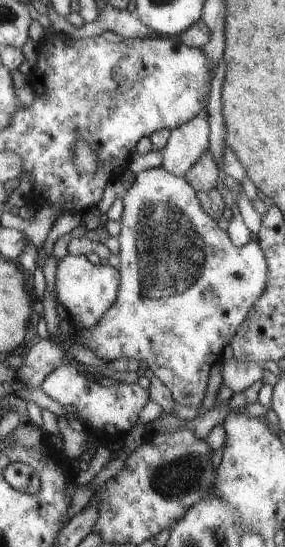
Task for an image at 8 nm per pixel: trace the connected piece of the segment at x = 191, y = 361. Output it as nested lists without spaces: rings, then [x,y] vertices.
[[[162,164],[153,168],[149,168],[145,171],[139,172],[132,181],[131,187],[124,192],[121,197],[124,205],[124,210],[120,220],[120,234],[118,240],[120,241],[120,265],[119,271],[121,272],[121,283],[118,287],[117,301],[114,305],[102,315],[99,322],[94,326],[88,327],[84,330],[77,330],[68,324],[64,325],[62,333],[59,337],[51,337],[49,339],[43,338],[36,345],[33,345],[29,352],[24,355],[23,366],[16,371],[16,378],[19,378],[24,384],[29,384],[33,387],[40,387],[47,374],[50,374],[55,368],[69,364],[71,360],[75,360],[73,354],[65,349],[65,344],[71,341],[73,344],[81,344],[83,347],[90,349],[95,355],[104,360],[117,360],[125,359],[125,357],[131,357],[131,359],[137,359],[139,362],[145,361],[147,366],[153,371],[154,375],[169,388],[172,393],[172,397],[175,403],[179,403],[183,407],[194,407],[200,409],[205,392],[207,389],[207,379],[209,379],[209,371],[211,371],[211,359],[213,363],[219,359],[219,355],[223,353],[223,347],[232,341],[231,335],[237,333],[238,327],[249,317],[249,311],[253,309],[253,305],[258,301],[259,297],[266,291],[269,269],[266,262],[265,252],[263,247],[258,241],[251,240],[244,246],[235,247],[229,234],[219,229],[217,220],[213,221],[213,217],[207,213],[202,207],[202,203],[198,198],[197,192],[194,187],[184,178],[184,176],[176,176],[171,173]]]

